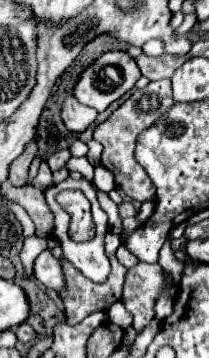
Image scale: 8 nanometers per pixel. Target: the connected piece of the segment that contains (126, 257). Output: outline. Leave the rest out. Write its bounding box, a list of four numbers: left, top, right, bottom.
[117,244,139,268]

